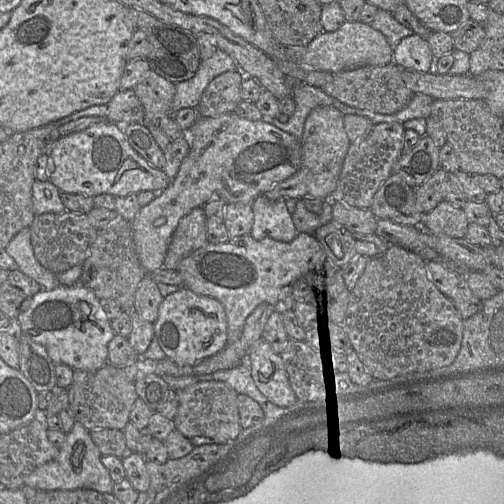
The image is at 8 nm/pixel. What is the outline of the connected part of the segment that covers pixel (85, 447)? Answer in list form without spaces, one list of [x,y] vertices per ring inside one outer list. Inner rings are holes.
[[[75,422],[70,432],[66,434],[64,444],[59,450],[56,459],[37,467],[25,479],[24,486],[21,488],[26,490],[26,493],[29,488],[47,492],[75,489],[91,489],[100,493],[113,492],[115,483],[107,468],[101,463],[102,454],[92,441],[90,431],[82,424]]]

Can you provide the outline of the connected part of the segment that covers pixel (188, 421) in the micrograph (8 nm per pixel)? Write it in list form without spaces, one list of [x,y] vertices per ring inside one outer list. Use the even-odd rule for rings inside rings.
[[[201,381],[173,392],[178,407],[173,423],[175,430],[189,440],[194,437],[210,438],[213,443],[234,439],[241,431],[237,405],[238,393],[221,381]]]

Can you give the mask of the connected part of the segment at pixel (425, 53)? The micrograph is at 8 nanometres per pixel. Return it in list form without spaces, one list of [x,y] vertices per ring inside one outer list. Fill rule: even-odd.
[[[416,33],[403,38],[393,49],[393,61],[403,69],[429,72],[434,61],[429,43]]]

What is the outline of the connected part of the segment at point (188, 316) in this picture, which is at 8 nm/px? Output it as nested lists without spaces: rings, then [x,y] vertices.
[[[179,287],[167,295],[158,309],[154,326],[154,339],[167,359],[177,364],[195,364],[216,354],[227,343],[227,320],[222,304],[210,296]]]

